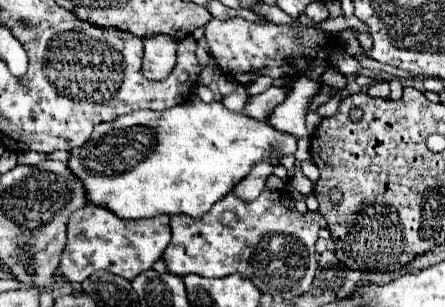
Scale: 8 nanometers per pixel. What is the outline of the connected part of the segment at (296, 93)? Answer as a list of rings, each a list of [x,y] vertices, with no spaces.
[[[299,75],[293,81],[289,97],[273,109],[273,113],[269,115],[267,121],[275,129],[287,131],[293,137],[309,135],[309,131],[305,127],[305,115],[307,115],[311,101],[315,99],[315,95],[321,93],[323,87],[325,87],[325,83],[321,79],[309,79],[307,75]]]

